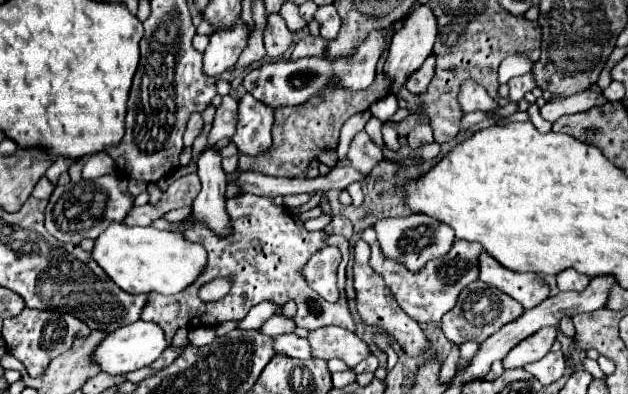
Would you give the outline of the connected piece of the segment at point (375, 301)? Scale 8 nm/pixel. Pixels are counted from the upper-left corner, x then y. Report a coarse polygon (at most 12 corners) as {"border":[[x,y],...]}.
{"border":[[370,247],[354,249],[354,287],[364,323],[396,339],[409,357],[429,342],[370,267]]}

